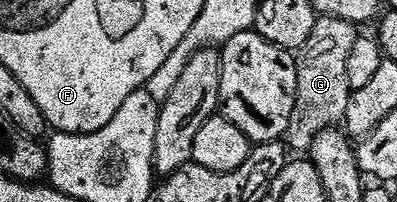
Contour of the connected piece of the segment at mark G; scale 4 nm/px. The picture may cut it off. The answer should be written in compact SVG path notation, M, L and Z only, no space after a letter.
M320 16L314 26L314 34L310 34L306 46L296 56L298 94L286 137L287 147L293 153L311 153L312 143L316 141L318 134L345 123L353 93L346 69L350 50L354 50L357 38L357 25L333 16Z

